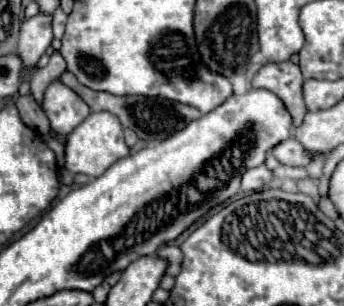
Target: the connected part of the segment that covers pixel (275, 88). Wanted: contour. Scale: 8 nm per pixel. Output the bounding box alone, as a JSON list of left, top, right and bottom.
[252,61,306,127]

